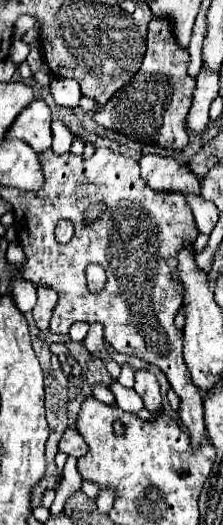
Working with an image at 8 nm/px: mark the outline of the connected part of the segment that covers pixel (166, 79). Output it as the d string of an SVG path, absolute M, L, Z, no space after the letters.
M154 17L148 25L148 51L144 55L140 71L132 81L108 101L108 105L98 107L96 123L106 129L124 133L142 143L154 143L160 147L182 149L188 145L186 119L192 103L194 79L188 75L190 53L178 45L172 21L166 17Z

